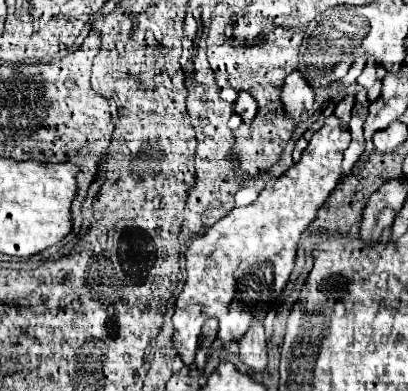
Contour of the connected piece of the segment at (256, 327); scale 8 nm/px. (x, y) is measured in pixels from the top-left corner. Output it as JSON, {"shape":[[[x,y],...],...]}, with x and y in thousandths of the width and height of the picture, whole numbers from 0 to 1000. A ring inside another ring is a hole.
{"shape":[[[623,821],[613,841],[583,867],[583,898],[588,918],[613,934],[623,949],[647,949],[657,908],[652,908],[652,857],[647,857],[647,826]]]}

